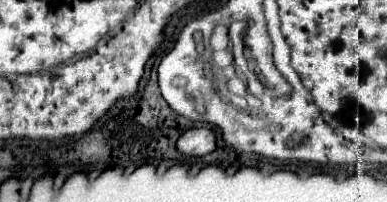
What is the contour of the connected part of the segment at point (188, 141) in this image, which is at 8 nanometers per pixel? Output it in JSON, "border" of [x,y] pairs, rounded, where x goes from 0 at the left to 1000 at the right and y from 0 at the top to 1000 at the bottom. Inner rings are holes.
{"border":[[[540,629],[488,639],[463,678],[457,738],[473,767],[494,767],[494,777],[519,777],[519,767],[535,767],[535,757],[550,757],[561,738],[556,649],[545,649]]]}

